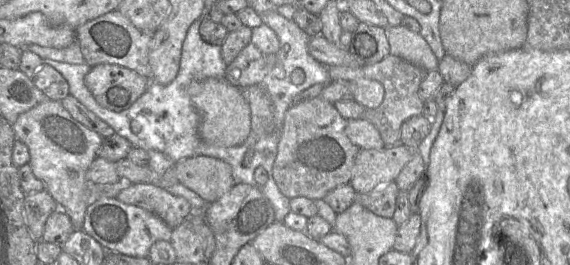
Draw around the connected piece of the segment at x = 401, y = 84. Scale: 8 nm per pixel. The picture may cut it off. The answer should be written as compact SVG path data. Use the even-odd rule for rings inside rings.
M392 54L378 63L359 68L365 77L380 82L385 90L382 103L377 108L366 108L363 119L378 129L386 147L395 146L399 144L402 123L411 117L422 115L424 101L420 99L418 92L427 71Z

